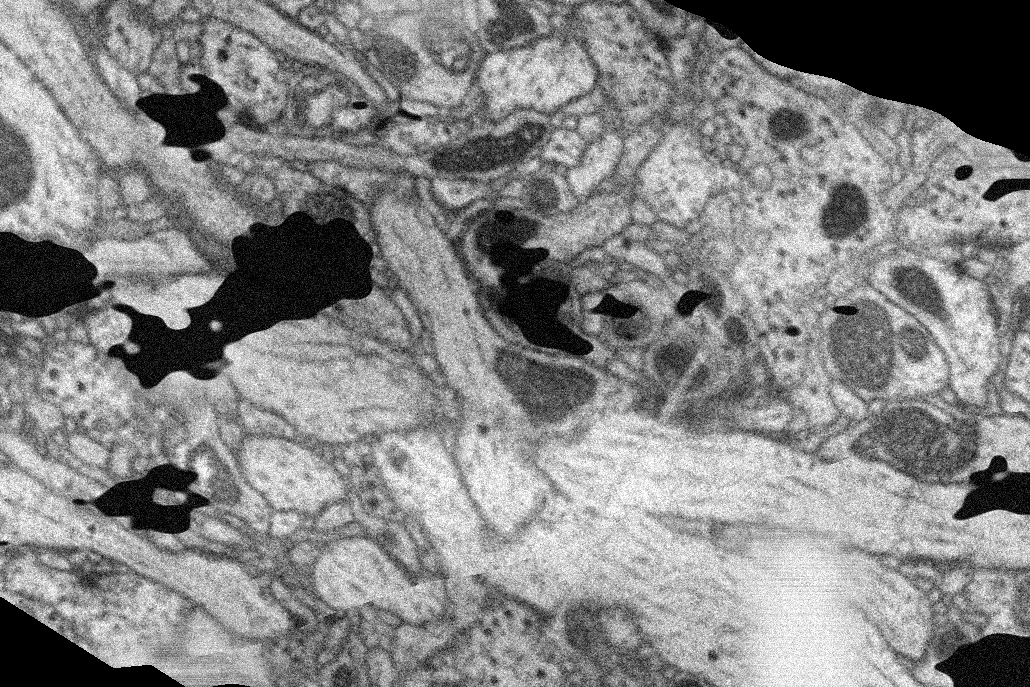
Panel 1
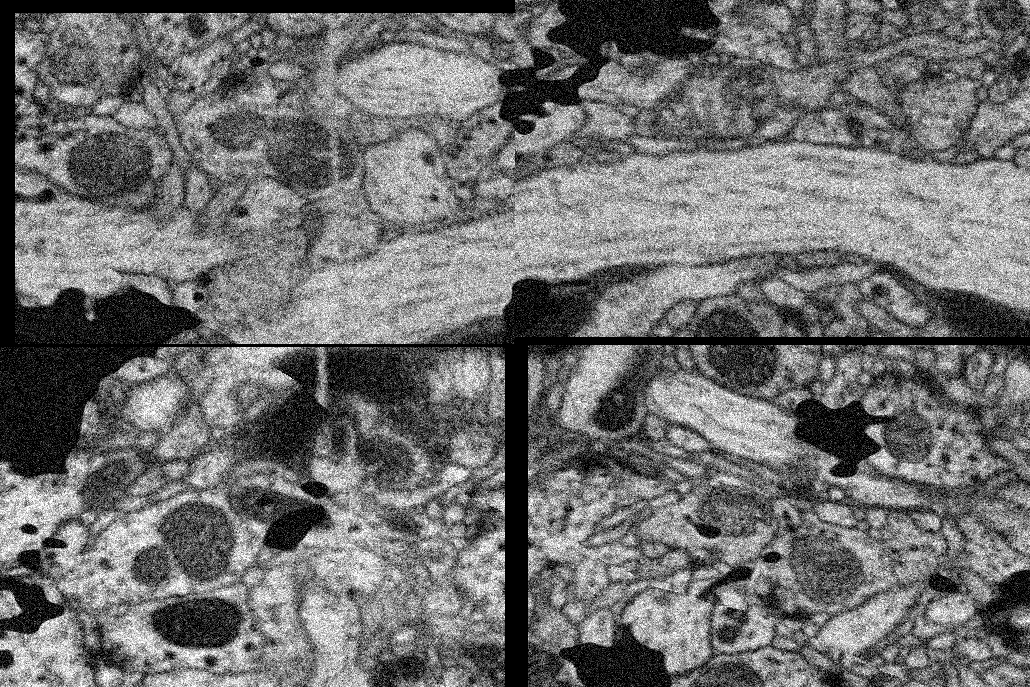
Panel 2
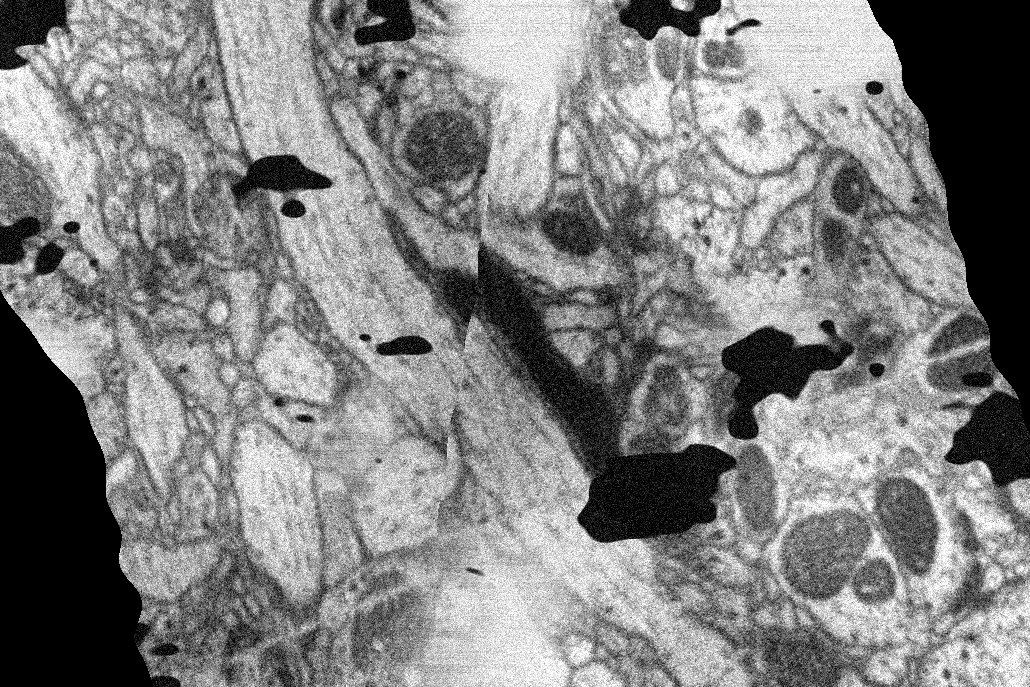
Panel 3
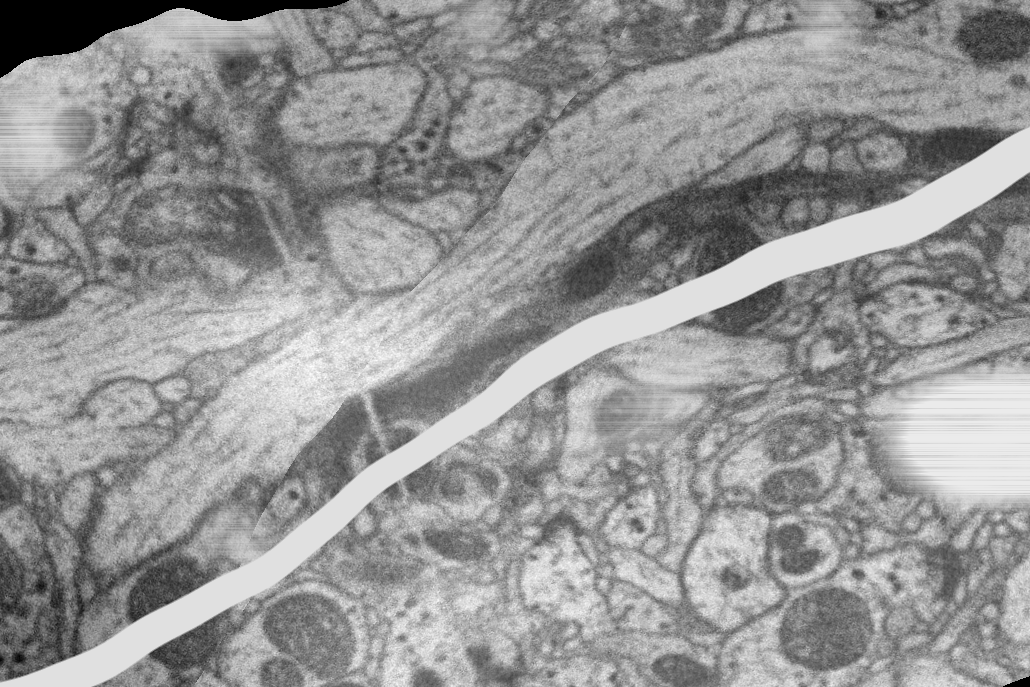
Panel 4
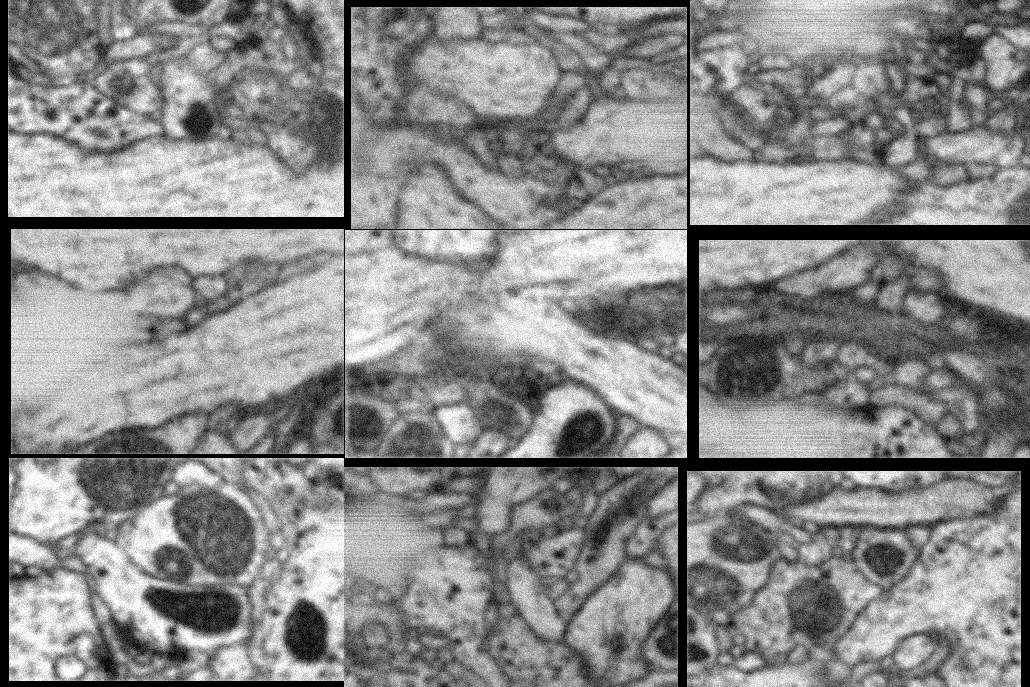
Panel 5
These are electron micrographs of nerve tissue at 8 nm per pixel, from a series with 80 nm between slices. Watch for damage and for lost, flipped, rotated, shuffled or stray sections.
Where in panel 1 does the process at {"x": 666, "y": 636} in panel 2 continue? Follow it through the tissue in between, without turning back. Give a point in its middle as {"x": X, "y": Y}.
{"x": 550, "y": 69}

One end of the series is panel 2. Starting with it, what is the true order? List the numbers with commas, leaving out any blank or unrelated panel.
2, 3, 4, 5, 1

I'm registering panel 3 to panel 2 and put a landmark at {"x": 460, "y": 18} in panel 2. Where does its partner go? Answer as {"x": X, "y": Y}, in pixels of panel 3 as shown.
{"x": 205, "y": 498}

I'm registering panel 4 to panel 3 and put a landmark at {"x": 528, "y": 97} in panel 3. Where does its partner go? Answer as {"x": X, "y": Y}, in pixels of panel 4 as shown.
{"x": 747, "y": 362}

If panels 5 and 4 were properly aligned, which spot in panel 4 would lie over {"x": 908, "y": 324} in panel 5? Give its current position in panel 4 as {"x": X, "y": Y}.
{"x": 869, "y": 168}

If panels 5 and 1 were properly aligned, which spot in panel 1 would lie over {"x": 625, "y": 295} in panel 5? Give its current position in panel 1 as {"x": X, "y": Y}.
{"x": 382, "y": 330}

